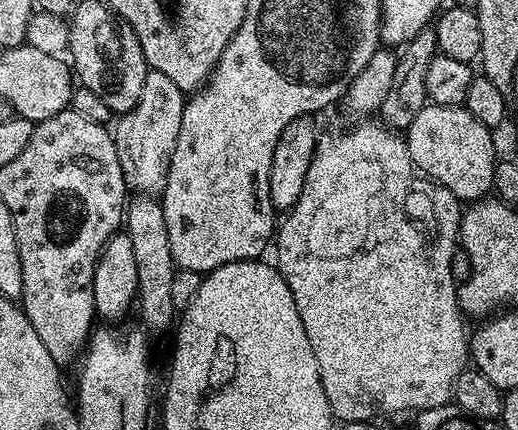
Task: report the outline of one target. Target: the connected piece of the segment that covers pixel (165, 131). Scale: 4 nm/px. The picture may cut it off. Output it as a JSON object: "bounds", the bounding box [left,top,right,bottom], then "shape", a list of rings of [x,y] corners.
{"bounds":[113,71,184,197],"shape":[[[148,71],[137,106],[118,117],[119,125],[117,120],[113,128],[117,158],[121,162],[123,181],[132,193],[158,197],[165,190],[177,134],[181,134],[184,103],[184,92],[169,82],[165,74]]]}

